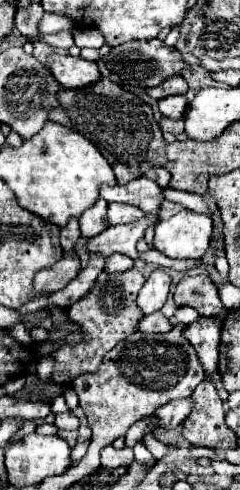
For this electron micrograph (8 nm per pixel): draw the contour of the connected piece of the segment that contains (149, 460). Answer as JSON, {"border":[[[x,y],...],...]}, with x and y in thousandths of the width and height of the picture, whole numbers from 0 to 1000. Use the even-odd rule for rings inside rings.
{"border":[[[575,902],[558,910],[558,939],[583,943],[583,947],[600,947],[608,951],[608,963],[625,963],[642,955],[642,947],[650,947],[650,935],[617,922],[617,914],[592,902]]]}

